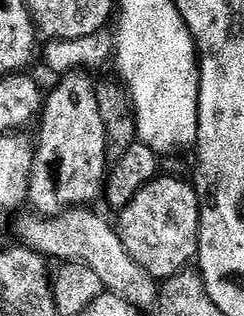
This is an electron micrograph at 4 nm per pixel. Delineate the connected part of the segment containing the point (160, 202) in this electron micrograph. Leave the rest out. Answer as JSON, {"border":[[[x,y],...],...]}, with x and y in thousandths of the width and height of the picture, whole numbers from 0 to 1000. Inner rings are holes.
{"border":[[[643,557],[570,598],[488,674],[475,725],[529,810],[648,886],[758,858],[820,788],[820,630],[770,579],[697,557]]]}

